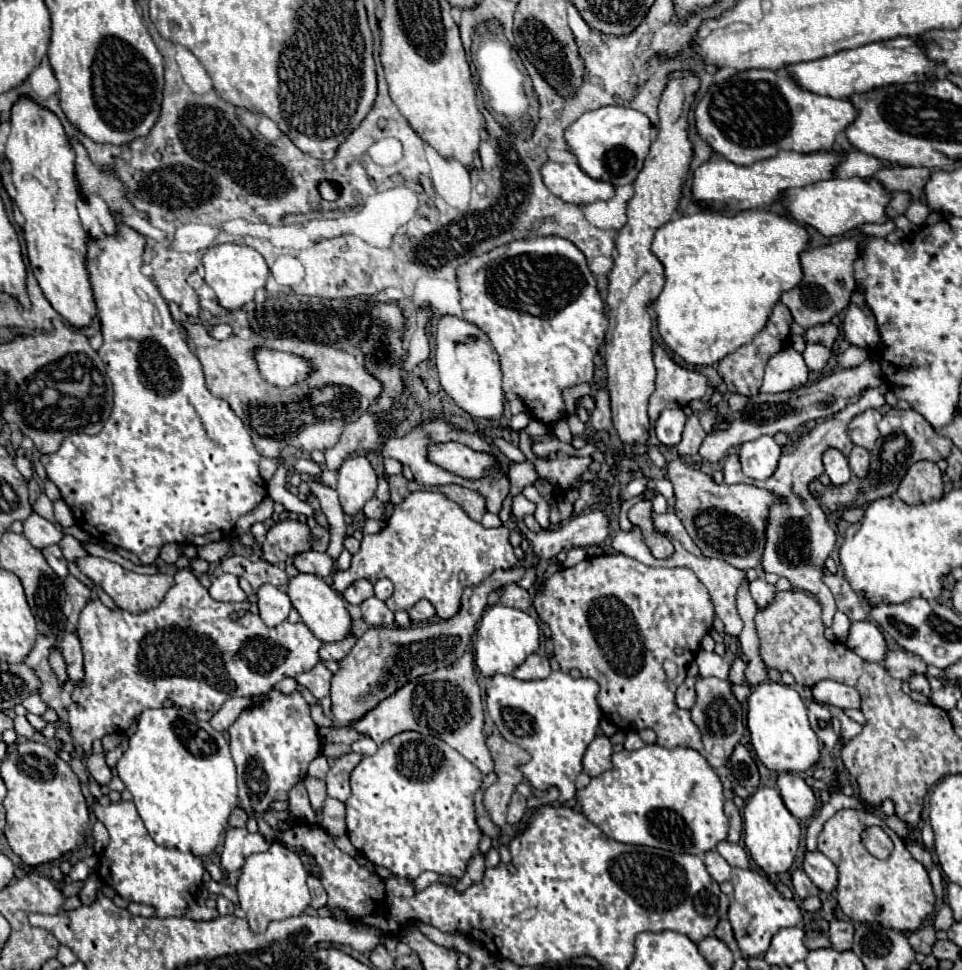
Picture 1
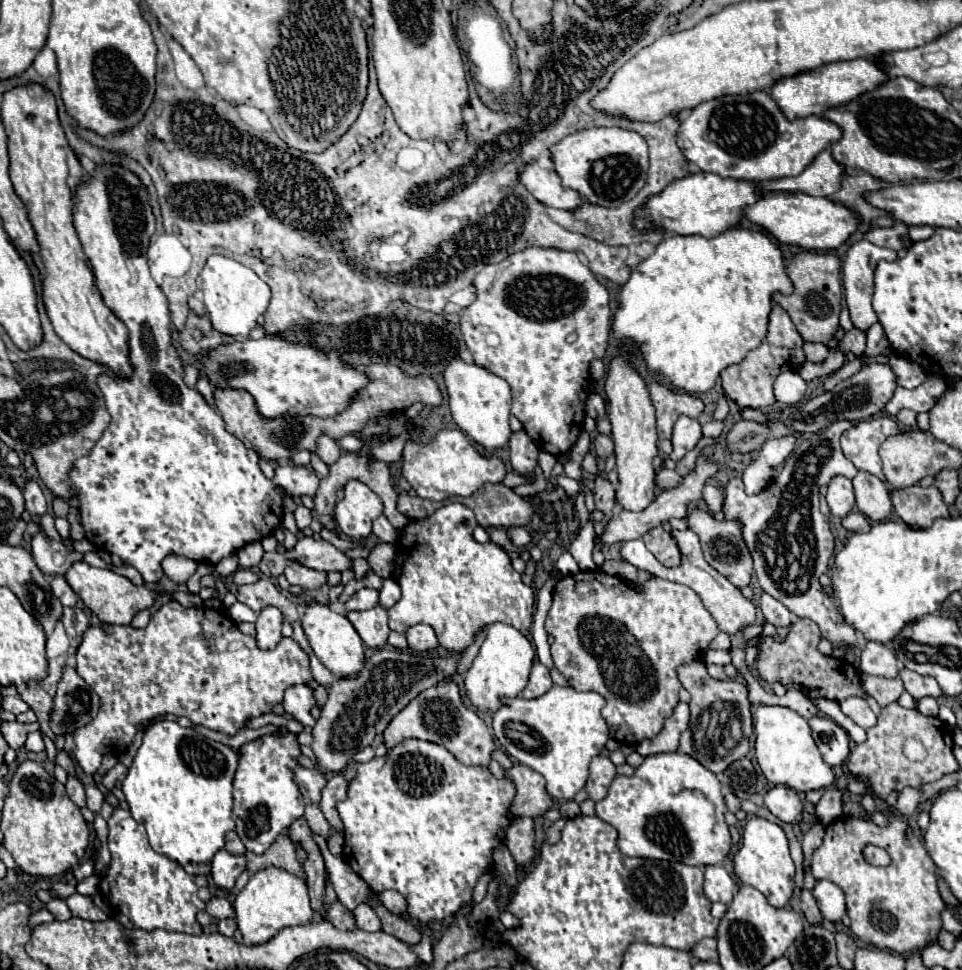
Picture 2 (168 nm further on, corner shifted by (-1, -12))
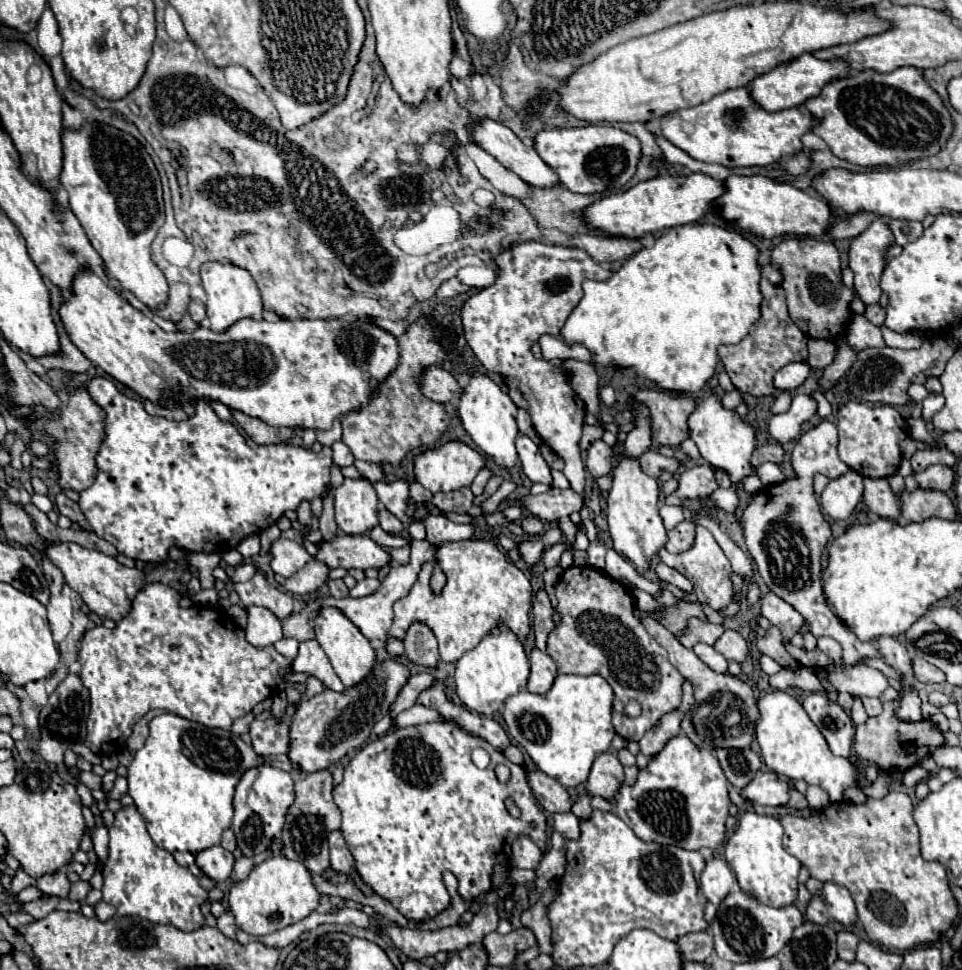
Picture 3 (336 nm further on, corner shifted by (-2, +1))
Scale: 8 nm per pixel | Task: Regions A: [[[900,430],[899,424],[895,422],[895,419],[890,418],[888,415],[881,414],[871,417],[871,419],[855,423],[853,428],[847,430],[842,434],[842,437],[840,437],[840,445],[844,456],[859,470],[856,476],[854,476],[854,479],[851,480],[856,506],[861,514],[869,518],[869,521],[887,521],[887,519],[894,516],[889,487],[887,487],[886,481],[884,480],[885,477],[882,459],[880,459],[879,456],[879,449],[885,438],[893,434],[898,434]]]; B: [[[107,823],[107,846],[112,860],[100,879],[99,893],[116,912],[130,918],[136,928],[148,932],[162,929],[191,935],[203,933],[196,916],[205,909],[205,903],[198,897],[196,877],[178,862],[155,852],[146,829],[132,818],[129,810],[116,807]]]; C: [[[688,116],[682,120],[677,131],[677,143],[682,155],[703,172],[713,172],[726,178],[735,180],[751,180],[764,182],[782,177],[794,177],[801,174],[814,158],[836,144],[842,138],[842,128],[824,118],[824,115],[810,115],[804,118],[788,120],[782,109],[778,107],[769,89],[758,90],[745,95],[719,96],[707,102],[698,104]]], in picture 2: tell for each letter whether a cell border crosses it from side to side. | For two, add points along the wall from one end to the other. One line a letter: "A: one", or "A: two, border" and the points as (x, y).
A: two, border (859, 470), (868, 471), (883, 480)
B: one
C: one

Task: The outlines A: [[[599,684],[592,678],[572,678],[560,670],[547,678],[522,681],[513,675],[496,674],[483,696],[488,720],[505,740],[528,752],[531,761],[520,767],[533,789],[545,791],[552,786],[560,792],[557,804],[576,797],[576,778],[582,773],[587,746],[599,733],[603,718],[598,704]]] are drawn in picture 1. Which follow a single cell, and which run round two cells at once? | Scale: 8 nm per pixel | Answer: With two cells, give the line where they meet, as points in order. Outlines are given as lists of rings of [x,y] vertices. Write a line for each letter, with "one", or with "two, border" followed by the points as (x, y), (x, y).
A: one

